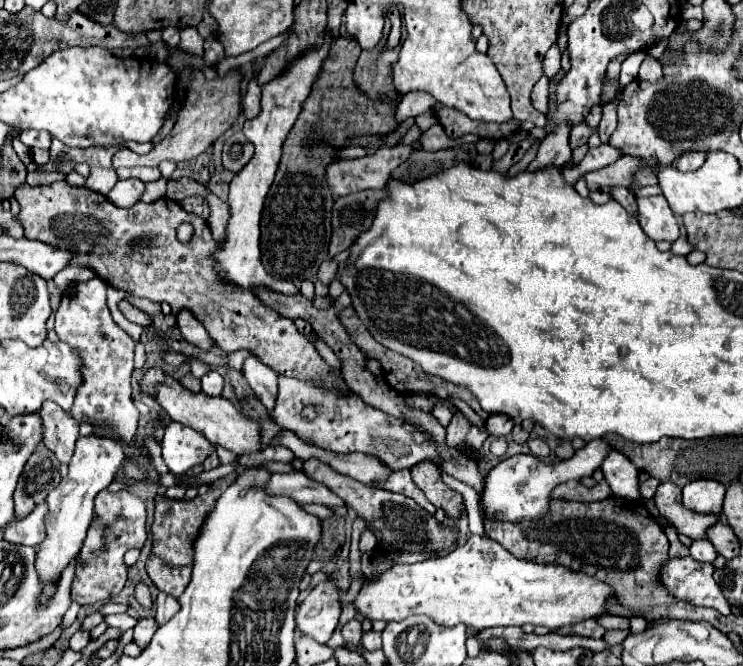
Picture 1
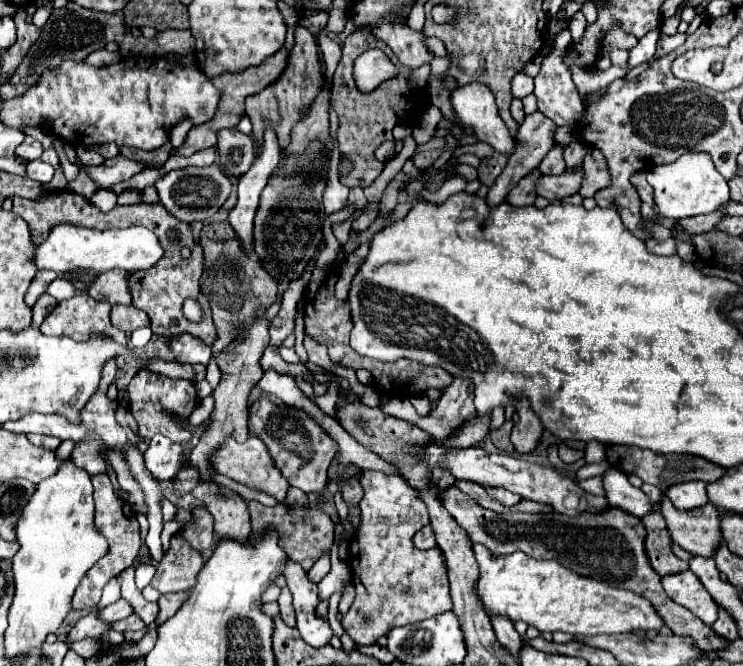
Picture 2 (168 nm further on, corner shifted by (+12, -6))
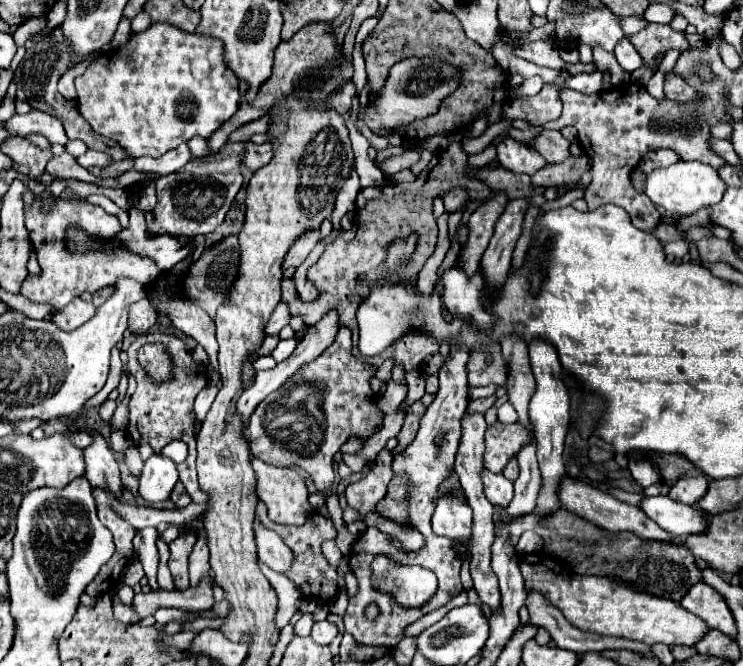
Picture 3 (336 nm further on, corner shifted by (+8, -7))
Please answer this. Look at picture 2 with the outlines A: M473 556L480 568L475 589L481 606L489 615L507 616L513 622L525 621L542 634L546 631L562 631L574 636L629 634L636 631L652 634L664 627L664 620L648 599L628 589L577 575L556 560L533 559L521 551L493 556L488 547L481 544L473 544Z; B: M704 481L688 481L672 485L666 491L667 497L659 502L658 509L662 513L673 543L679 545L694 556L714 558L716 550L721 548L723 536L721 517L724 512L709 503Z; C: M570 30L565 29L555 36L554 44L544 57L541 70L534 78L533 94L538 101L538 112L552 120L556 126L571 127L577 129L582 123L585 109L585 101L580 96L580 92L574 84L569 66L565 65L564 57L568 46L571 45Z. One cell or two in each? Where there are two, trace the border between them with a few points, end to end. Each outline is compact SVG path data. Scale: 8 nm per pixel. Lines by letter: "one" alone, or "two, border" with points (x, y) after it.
A: one
B: two, border (667, 496), (671, 503), (679, 510), (687, 510), (708, 502)
C: one

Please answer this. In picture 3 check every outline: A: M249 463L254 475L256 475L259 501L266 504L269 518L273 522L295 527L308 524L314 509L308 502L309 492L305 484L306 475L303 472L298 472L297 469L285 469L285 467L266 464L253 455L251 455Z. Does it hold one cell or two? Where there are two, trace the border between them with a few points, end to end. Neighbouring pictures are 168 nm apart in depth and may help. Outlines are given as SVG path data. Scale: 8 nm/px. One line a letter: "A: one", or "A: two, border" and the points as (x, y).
A: one

